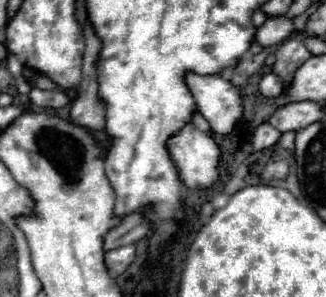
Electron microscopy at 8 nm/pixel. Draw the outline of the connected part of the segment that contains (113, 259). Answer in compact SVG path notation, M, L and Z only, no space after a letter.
M121 246L121 248L109 250L107 268L111 268L111 272L115 272L115 276L119 276L127 270L127 266L133 262L133 258L135 258L135 246Z

